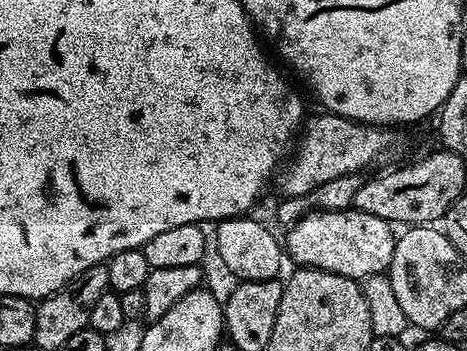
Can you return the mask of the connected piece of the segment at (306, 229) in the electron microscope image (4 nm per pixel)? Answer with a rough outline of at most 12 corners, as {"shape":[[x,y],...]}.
{"shape":[[353,206],[289,225],[295,265],[362,282],[389,269],[391,221]]}

